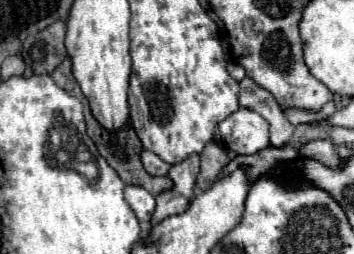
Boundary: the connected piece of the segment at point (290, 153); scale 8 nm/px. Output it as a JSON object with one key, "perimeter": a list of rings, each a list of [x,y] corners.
{"perimeter":[[[290,144],[282,146],[282,148],[274,148],[274,146],[268,146],[256,154],[250,155],[238,155],[234,160],[230,160],[226,165],[226,168],[222,170],[224,176],[232,174],[236,168],[240,166],[248,167],[248,178],[251,181],[257,180],[259,177],[267,173],[272,167],[275,167],[280,162],[290,162],[290,160],[296,160],[298,158],[298,150]]]}

